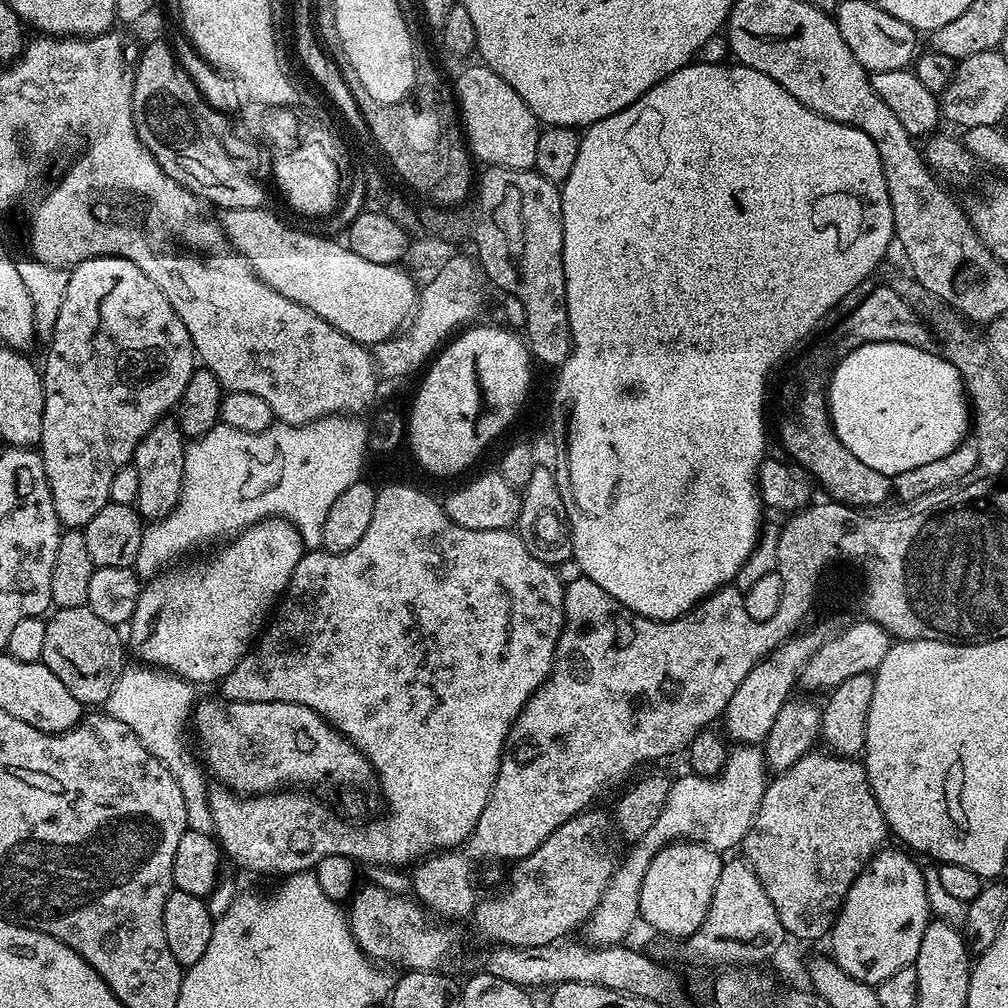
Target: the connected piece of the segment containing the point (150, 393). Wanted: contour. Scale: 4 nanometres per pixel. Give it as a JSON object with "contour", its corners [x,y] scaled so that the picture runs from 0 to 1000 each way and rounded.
{"contour":[[[94,254],[74,263],[68,269],[65,293],[62,295],[62,308],[58,308],[58,319],[54,323],[52,336],[47,338],[46,345],[48,354],[45,355],[44,361],[42,360],[44,410],[38,447],[46,462],[46,474],[50,478],[50,490],[54,494],[54,506],[61,521],[67,526],[79,526],[89,518],[89,514],[93,514],[93,510],[97,510],[97,506],[101,506],[109,498],[107,494],[109,478],[113,478],[113,470],[117,470],[121,462],[131,459],[131,451],[135,449],[139,436],[178,402],[181,387],[185,387],[185,379],[188,379],[191,369],[196,364],[196,354],[185,323],[181,323],[181,315],[177,315],[173,304],[169,304],[165,292],[157,288],[154,280],[136,262],[120,254]]]}

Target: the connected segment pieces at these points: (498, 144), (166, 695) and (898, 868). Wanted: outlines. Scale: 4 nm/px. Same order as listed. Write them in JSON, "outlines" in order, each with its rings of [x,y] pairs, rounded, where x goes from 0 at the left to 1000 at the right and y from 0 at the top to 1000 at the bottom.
{"outlines":[[[[472,62],[469,67],[462,68],[453,77],[452,83],[450,79],[450,98],[454,104],[463,146],[475,162],[477,159],[477,164],[531,168],[538,124],[526,105],[522,105],[522,101],[518,101],[518,97],[510,93],[510,85],[498,81],[498,77],[490,73],[490,69]]],[[[131,657],[124,662],[117,677],[113,677],[113,685],[109,685],[109,692],[105,692],[101,702],[108,710],[117,712],[117,716],[125,716],[125,720],[133,724],[144,744],[153,748],[153,752],[157,752],[157,756],[161,756],[161,760],[173,768],[173,776],[177,776],[177,784],[181,784],[181,796],[185,796],[188,822],[191,825],[209,826],[210,809],[206,799],[208,780],[202,776],[203,767],[200,762],[198,767],[193,752],[187,747],[187,742],[179,731],[183,726],[183,717],[186,714],[188,717],[191,709],[194,687],[191,680],[180,675],[174,667]]],[[[883,841],[872,843],[844,877],[825,919],[825,951],[839,966],[857,976],[871,977],[884,966],[906,957],[915,935],[915,927],[925,909],[917,869],[905,853],[907,851],[902,846],[899,847]]]]}

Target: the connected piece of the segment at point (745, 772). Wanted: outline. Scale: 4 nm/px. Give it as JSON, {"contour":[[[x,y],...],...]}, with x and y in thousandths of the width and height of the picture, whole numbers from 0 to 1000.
{"contour":[[[730,738],[722,747],[718,761],[712,768],[705,770],[670,771],[665,780],[665,788],[661,788],[661,800],[657,800],[657,808],[649,814],[649,819],[637,827],[626,838],[627,841],[612,856],[593,899],[585,907],[583,916],[578,918],[582,936],[588,938],[619,937],[623,924],[633,917],[635,908],[635,888],[637,887],[637,871],[641,871],[641,859],[662,837],[686,835],[701,837],[703,841],[719,843],[737,838],[738,828],[748,815],[748,808],[756,796],[756,788],[760,781],[760,759],[758,748],[753,741],[744,738]]]}

